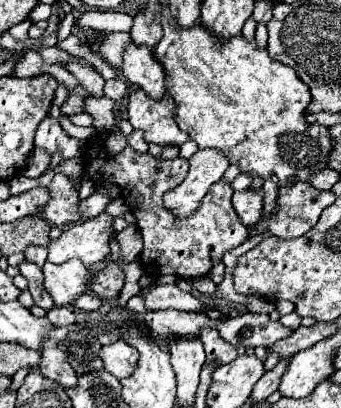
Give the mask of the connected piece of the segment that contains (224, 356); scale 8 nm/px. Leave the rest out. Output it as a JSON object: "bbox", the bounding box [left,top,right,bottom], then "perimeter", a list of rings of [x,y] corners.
{"bbox":[201,330,237,364],"perimeter":[[[203,330],[201,332],[201,340],[205,346],[205,354],[207,354],[207,362],[217,360],[219,364],[227,364],[237,356],[237,348],[229,346],[225,340],[221,340],[221,336],[217,334],[217,330]]]}

